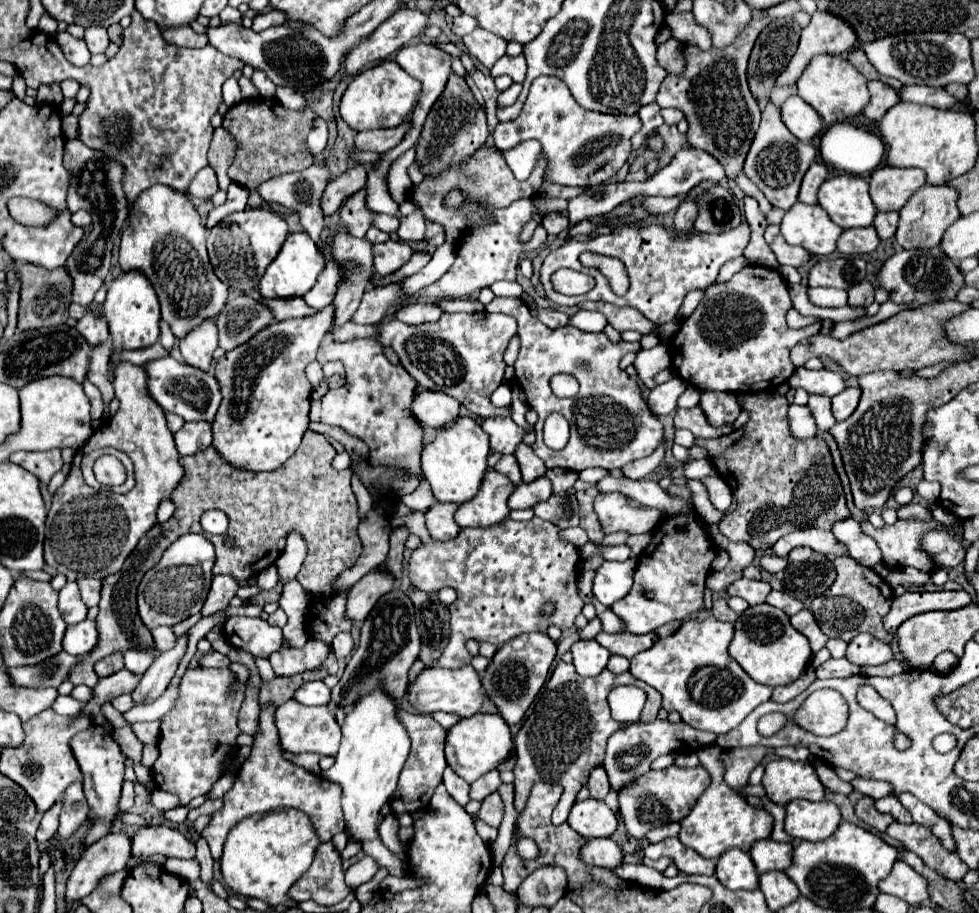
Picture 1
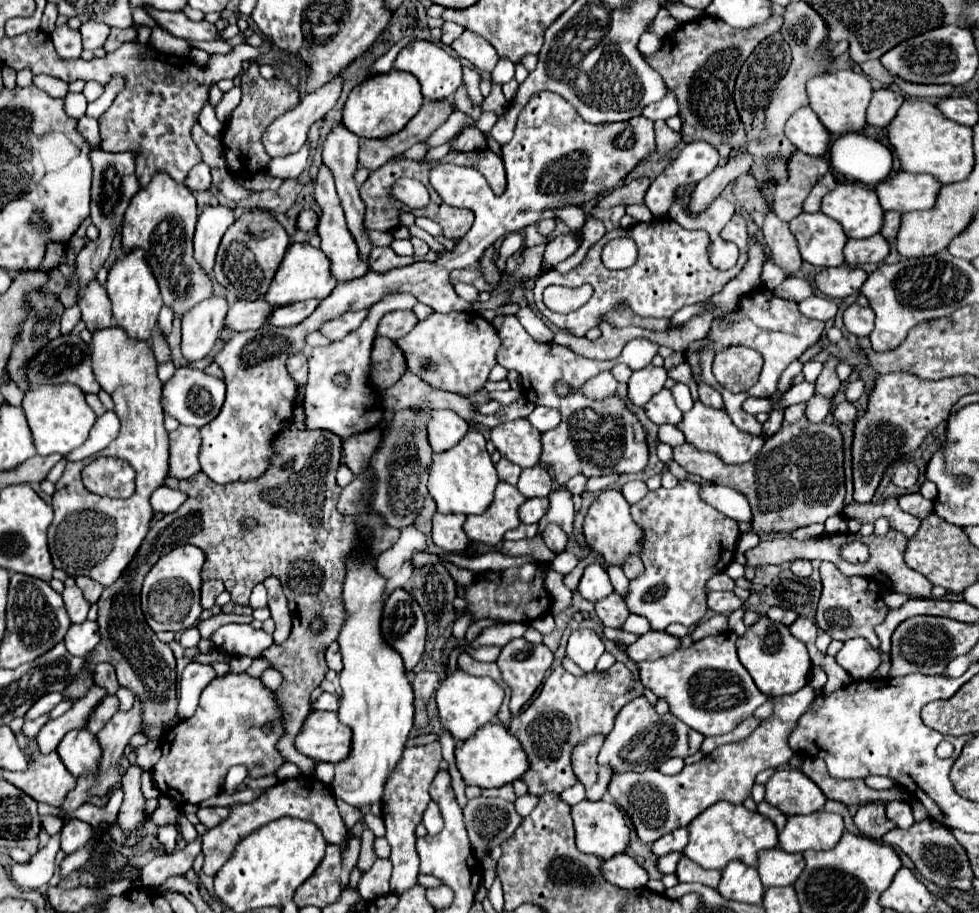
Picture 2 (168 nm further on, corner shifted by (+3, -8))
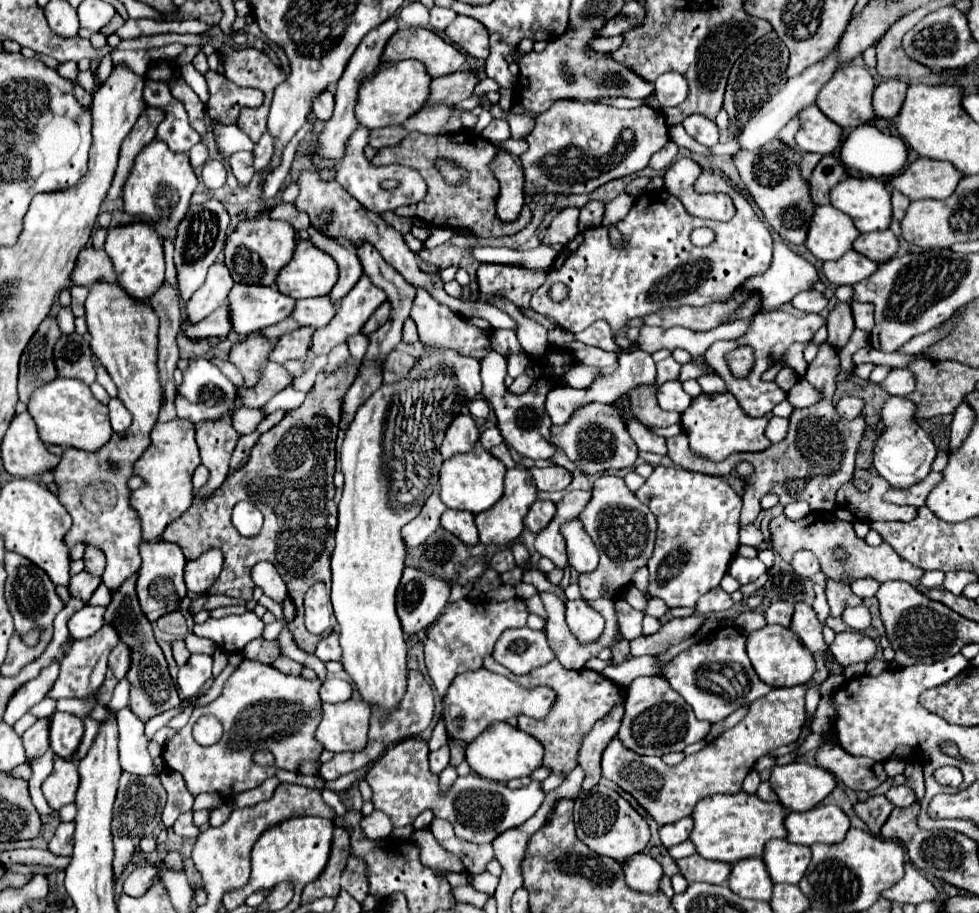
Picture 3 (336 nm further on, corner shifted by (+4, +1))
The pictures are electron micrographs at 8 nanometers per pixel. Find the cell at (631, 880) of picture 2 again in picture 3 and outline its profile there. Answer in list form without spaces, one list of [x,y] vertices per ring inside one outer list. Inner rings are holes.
[[[633,855],[623,863],[625,881],[631,889],[641,893],[659,893],[659,881],[663,877],[663,867],[651,855]]]

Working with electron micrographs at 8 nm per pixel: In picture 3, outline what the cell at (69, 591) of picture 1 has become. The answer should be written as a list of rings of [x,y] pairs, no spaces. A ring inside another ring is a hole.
[[[81,571],[71,577],[71,595],[77,595],[77,597],[89,601],[93,591],[99,587],[99,583],[101,583],[101,577],[91,575],[87,571]]]

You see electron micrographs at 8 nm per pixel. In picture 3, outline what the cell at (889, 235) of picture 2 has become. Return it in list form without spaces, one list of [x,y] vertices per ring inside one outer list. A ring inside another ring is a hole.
[[[893,191],[893,217],[895,219],[903,219],[903,215],[907,213],[907,207],[909,207],[909,203],[911,203],[911,199],[909,197],[905,197],[901,191]]]

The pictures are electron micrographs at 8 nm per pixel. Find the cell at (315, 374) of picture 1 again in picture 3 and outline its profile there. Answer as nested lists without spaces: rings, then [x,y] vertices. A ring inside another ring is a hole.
[[[299,327],[295,331],[289,331],[289,333],[283,333],[273,351],[269,353],[269,359],[275,361],[275,363],[285,363],[289,359],[303,359],[307,355],[307,347],[311,343],[311,337],[313,337],[313,327]]]

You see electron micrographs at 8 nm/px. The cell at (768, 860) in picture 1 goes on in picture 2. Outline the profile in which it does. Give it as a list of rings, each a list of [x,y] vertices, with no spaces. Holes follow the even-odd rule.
[[[780,848],[758,852],[758,874],[764,888],[792,886],[804,870],[802,854],[790,854]]]

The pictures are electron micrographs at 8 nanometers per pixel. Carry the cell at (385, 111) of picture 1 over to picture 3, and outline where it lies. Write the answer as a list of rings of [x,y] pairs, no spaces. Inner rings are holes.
[[[399,61],[389,67],[375,69],[361,85],[357,121],[369,129],[403,125],[403,121],[415,115],[429,99],[429,85],[431,77],[421,61]]]

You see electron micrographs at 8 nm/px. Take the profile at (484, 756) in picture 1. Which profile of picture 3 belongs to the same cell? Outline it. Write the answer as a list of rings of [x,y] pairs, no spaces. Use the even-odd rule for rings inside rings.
[[[493,723],[481,733],[481,739],[477,739],[477,743],[469,743],[465,747],[465,757],[477,775],[491,781],[507,783],[509,779],[515,779],[515,777],[529,777],[535,769],[541,767],[543,745],[535,737],[527,735],[525,731],[509,723]]]

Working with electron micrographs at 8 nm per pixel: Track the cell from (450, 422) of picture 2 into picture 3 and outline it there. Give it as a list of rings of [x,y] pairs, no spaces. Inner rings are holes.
[[[457,415],[453,423],[449,425],[449,431],[445,433],[443,445],[441,445],[441,455],[443,459],[449,459],[459,453],[469,453],[473,451],[475,443],[479,441],[479,429],[469,415]]]

